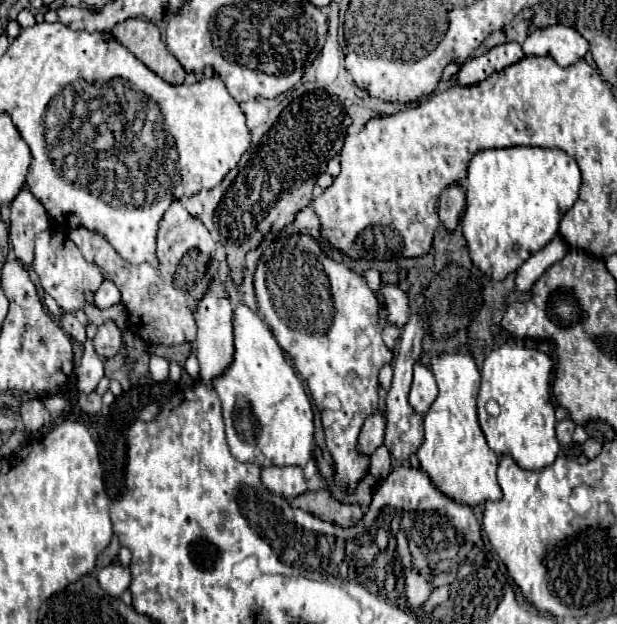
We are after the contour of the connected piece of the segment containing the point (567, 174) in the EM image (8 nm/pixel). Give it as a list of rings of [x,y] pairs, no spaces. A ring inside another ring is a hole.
[[[513,146],[477,152],[469,162],[467,208],[461,220],[473,262],[495,280],[515,272],[557,234],[563,214],[579,196],[579,186],[577,162],[559,148]]]

